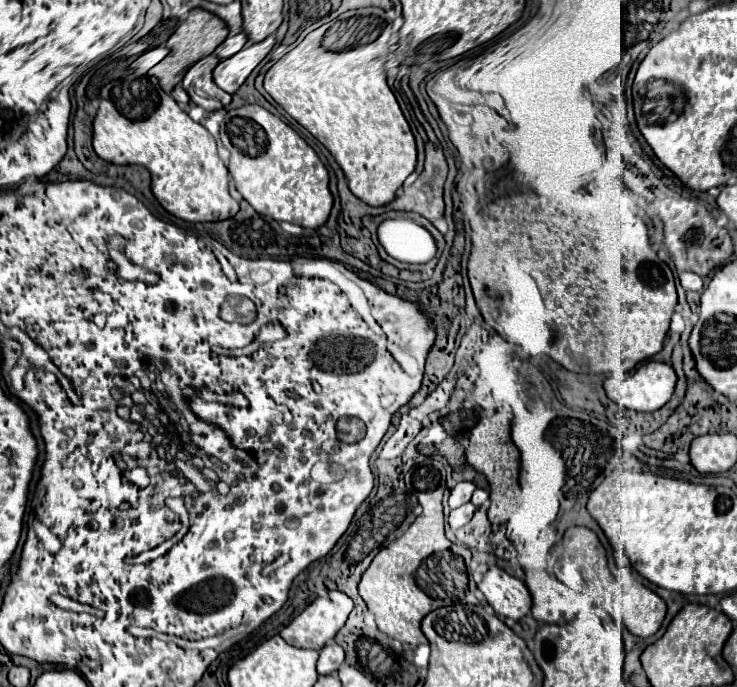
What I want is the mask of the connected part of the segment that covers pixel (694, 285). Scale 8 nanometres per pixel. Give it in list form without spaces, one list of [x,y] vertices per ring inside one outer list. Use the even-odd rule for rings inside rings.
[[[680,272],[680,284],[684,290],[702,290],[702,278],[694,272]]]

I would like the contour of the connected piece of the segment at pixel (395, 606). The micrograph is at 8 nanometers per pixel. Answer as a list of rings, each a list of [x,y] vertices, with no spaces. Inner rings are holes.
[[[418,456],[416,464],[406,472],[404,480],[408,490],[416,494],[424,510],[412,522],[412,526],[406,530],[402,538],[394,540],[390,546],[382,548],[376,554],[370,568],[364,572],[360,580],[360,596],[366,602],[368,610],[374,614],[378,628],[390,638],[398,640],[404,650],[414,650],[420,644],[428,644],[426,636],[420,632],[420,622],[428,612],[434,610],[434,600],[418,588],[414,572],[424,558],[442,550],[450,550],[452,542],[444,536],[444,516],[442,516],[442,494],[446,490],[444,466],[430,456]]]

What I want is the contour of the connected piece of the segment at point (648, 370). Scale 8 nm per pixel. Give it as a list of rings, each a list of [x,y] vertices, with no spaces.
[[[648,360],[616,388],[612,400],[636,412],[654,412],[662,408],[674,394],[676,374],[670,364]]]

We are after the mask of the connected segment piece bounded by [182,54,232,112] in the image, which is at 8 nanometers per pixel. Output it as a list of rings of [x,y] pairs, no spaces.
[[[210,54],[206,58],[202,58],[200,62],[196,62],[186,74],[184,74],[184,80],[182,80],[182,86],[184,90],[188,92],[188,96],[192,98],[194,104],[202,106],[204,110],[212,112],[212,110],[220,110],[224,106],[230,104],[230,96],[220,90],[216,86],[216,82],[212,80],[212,70],[218,66],[220,58]]]

